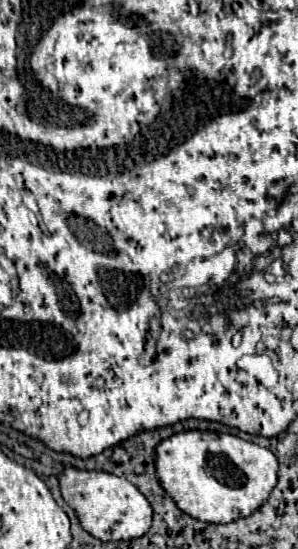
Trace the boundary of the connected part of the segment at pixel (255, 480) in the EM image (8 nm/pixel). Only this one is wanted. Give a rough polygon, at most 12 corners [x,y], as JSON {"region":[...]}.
{"region":[[184,430],[154,448],[188,516],[250,516],[278,460],[232,434]]}

